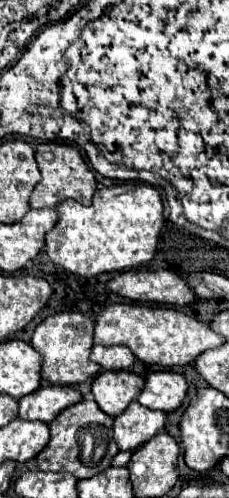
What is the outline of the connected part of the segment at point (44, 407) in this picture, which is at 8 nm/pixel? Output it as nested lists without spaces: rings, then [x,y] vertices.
[[[41,386],[29,396],[19,400],[19,418],[23,420],[39,420],[49,424],[61,410],[79,402],[81,394],[69,386]]]

